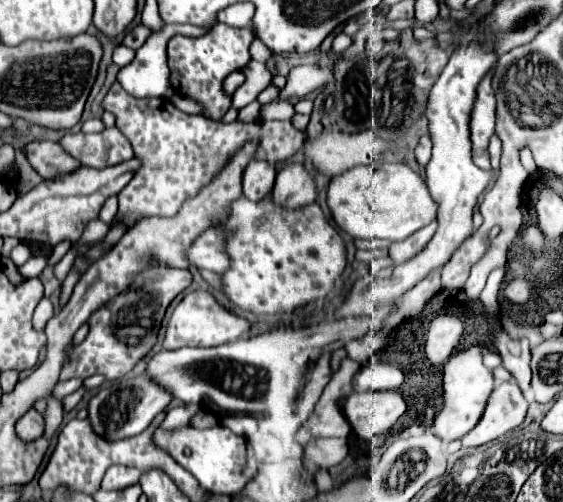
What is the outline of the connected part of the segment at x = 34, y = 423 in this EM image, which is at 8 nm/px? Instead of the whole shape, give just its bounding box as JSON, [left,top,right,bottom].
[16,409,44,441]

